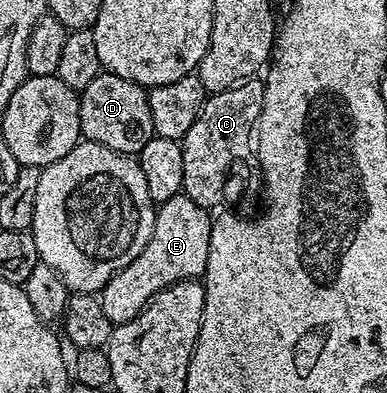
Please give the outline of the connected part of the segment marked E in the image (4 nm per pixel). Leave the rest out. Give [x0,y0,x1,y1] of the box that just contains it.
[98,192,212,327]

